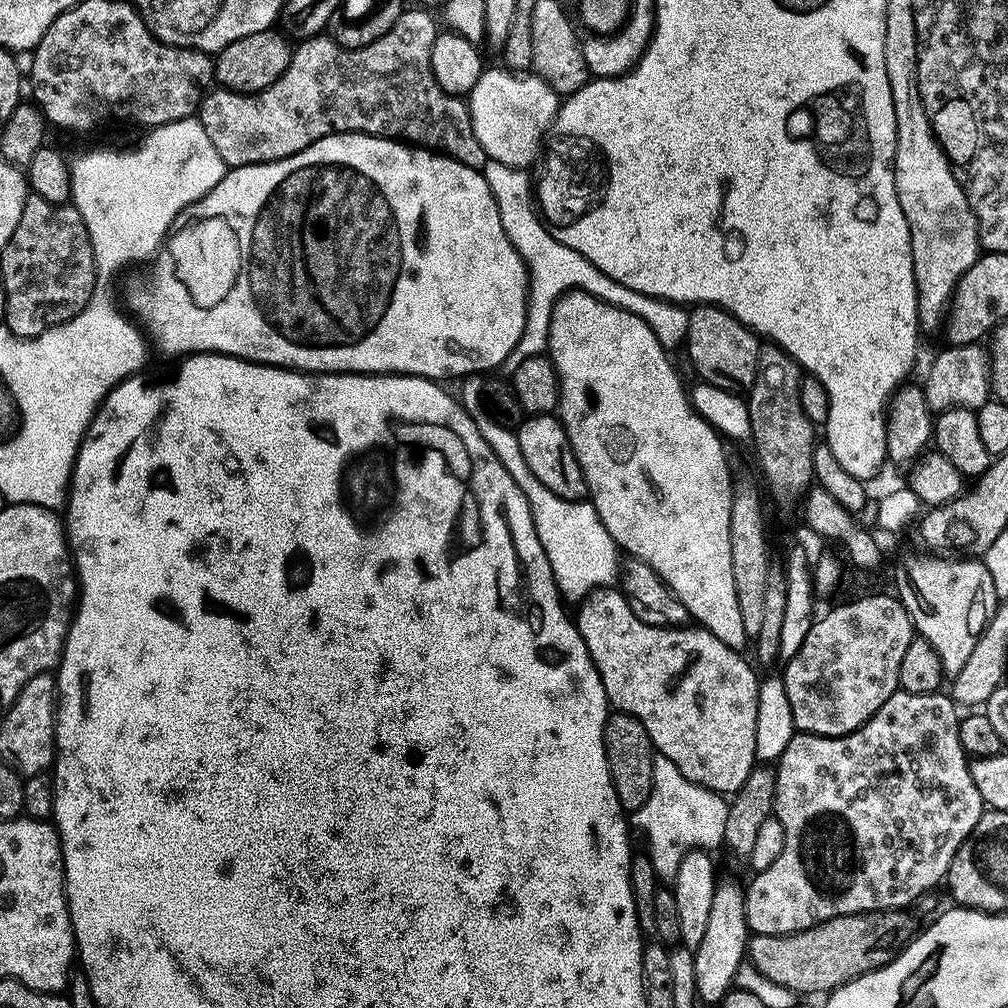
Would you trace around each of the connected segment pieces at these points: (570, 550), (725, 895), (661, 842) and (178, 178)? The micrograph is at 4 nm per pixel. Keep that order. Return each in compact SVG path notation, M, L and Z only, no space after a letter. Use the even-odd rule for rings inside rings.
M468 378L463 384L464 411L470 414L482 438L486 438L490 450L498 454L502 466L510 470L510 478L518 482L522 494L526 494L530 502L542 550L546 550L546 558L550 562L556 585L560 587L563 599L569 605L576 606L587 600L594 592L611 589L615 585L612 583L615 580L617 583L622 576L622 552L616 547L614 538L610 538L610 530L606 530L606 526L600 521L595 506L590 502L566 502L558 498L558 494L546 490L546 486L542 486L542 482L538 482L536 475L530 471L530 465L522 455L522 446L518 446L516 432L502 426L493 418L488 402L484 399L485 381L480 378Z
M724 883L717 887L714 894L714 904L710 906L710 922L706 926L706 938L702 938L702 946L695 949L696 985L705 1005L708 1003L719 1006L728 993L733 991L740 969L745 967L750 939L748 919L745 917L745 895L743 887Z
M657 755L654 790L650 794L650 802L646 802L646 806L635 813L634 824L644 831L644 836L648 839L646 855L661 881L671 881L680 869L682 854L703 849L704 840L723 842L726 838L729 807L729 801L725 797L692 784L684 777L682 770L674 766L674 762Z
M193 118L183 120L180 124L171 124L165 128L157 128L147 133L148 141L141 146L137 152L88 152L75 161L71 161L72 172L72 196L71 203L82 214L86 222L86 230L90 230L90 242L94 246L94 258L96 259L96 270L114 270L118 274L123 273L123 268L131 264L140 264L143 260L151 261L159 253L169 239L175 222L183 212L188 211L192 205L197 204L206 194L210 194L224 181L226 175L225 164L218 162L200 162L200 131L203 130L199 119Z

